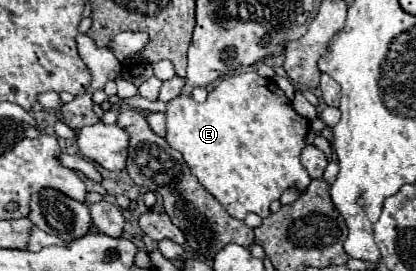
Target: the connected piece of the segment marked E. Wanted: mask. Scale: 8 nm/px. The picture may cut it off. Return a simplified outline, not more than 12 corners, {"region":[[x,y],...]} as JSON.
{"region":[[256,72],[166,104],[166,142],[242,220],[292,184],[308,120]]}

